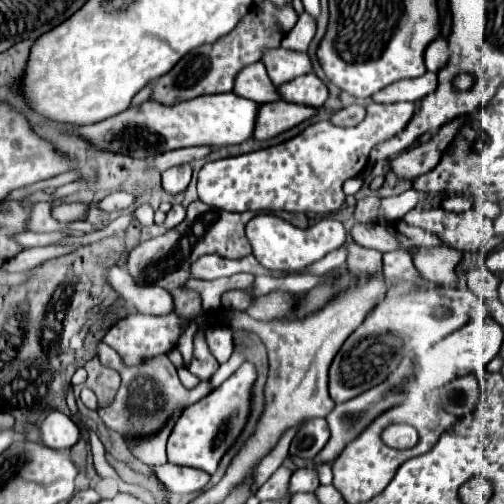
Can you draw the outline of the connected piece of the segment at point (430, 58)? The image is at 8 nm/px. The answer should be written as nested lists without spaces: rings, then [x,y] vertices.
[[[438,37],[436,41],[432,41],[432,43],[426,47],[424,59],[426,59],[428,71],[438,73],[438,71],[444,67],[444,63],[448,63],[448,59],[450,59],[450,49],[448,49],[446,39]]]

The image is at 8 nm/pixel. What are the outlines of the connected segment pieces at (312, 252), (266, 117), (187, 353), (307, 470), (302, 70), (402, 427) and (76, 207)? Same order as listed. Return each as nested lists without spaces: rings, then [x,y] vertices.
[[[256,215],[254,219],[250,219],[248,227],[246,227],[246,235],[252,243],[252,253],[254,257],[272,271],[302,271],[304,267],[308,267],[310,263],[322,259],[326,253],[338,249],[344,245],[346,239],[346,229],[342,227],[340,221],[334,219],[322,219],[320,223],[316,223],[310,229],[298,229],[292,223],[276,217],[276,215]]]
[[[272,101],[260,105],[256,113],[256,123],[254,123],[254,139],[272,139],[278,133],[292,129],[294,125],[306,121],[312,117],[316,109],[306,107],[306,105],[296,105],[288,101]]]
[[[190,321],[186,327],[184,327],[184,333],[182,333],[182,337],[180,337],[180,341],[178,341],[178,351],[182,353],[182,357],[184,357],[184,367],[190,367],[190,361],[192,361],[192,351],[194,351],[194,347],[192,347],[192,339],[194,339],[194,333],[198,331],[198,325],[194,323],[194,321]]]
[[[302,467],[302,469],[296,469],[292,473],[292,483],[290,483],[290,493],[296,493],[296,491],[316,491],[318,487],[318,473],[314,467]]]
[[[284,47],[266,49],[261,62],[265,65],[268,76],[274,85],[282,85],[298,75],[306,75],[308,71],[312,71],[310,59],[306,53],[284,49]]]
[[[406,423],[390,425],[382,433],[382,441],[392,449],[410,449],[418,443],[418,431]]]
[[[58,203],[52,207],[52,217],[60,223],[74,223],[74,221],[82,221],[90,211],[90,205],[86,203]]]

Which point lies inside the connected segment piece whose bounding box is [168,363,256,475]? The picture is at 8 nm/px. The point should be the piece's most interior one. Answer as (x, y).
(203, 434)

